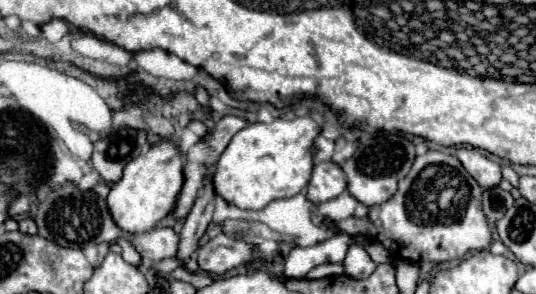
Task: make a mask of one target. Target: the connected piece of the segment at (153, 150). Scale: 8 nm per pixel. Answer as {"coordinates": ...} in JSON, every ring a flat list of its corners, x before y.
{"coordinates":[[160,140,150,146,148,152,140,154,126,164,124,176,116,182,106,198,112,218,126,232,148,232,164,216,168,216,178,200,184,184,184,154,170,140]]}

